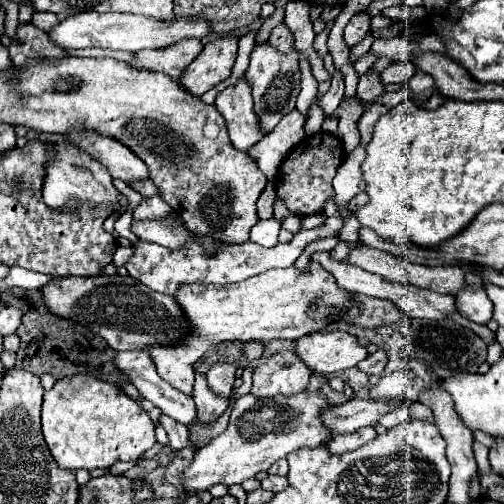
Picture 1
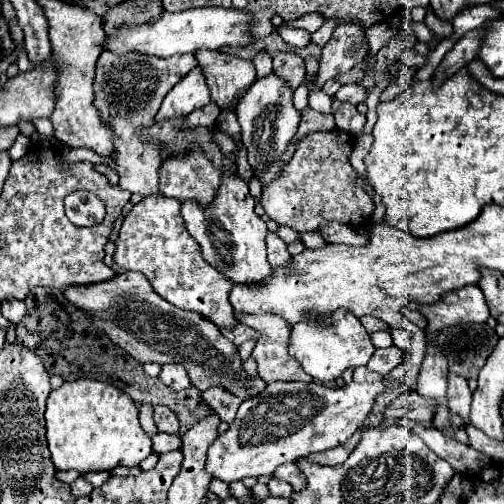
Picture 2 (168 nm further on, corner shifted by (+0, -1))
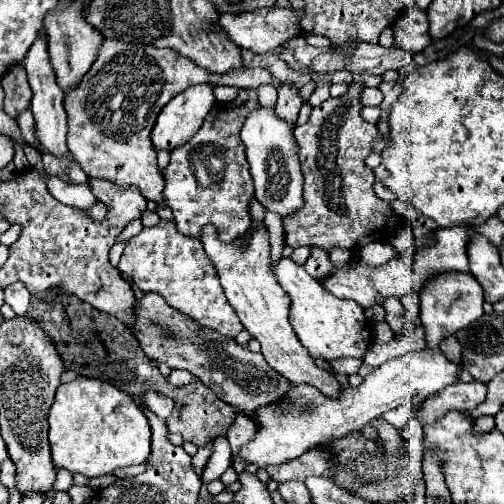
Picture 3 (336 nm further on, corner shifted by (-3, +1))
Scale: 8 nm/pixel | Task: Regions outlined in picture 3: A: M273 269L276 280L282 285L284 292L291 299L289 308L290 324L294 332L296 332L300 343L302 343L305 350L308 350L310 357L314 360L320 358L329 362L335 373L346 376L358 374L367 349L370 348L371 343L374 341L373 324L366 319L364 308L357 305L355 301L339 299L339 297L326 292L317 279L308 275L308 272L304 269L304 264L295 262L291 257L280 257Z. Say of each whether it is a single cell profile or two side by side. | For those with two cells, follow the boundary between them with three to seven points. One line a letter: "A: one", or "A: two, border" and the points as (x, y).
A: two, border (362, 360), (344, 357), (335, 358), (329, 362)

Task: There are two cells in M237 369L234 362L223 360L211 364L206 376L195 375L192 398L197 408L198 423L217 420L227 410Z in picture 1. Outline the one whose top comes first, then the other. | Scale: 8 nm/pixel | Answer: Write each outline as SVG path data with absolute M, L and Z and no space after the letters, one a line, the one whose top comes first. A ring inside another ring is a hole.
M223 360L211 364L209 372L206 373L210 390L223 397L230 397L233 383L236 379L237 365L234 362Z
M205 374L195 375L193 401L197 408L198 423L217 420L229 406L229 397L217 395L210 390Z

